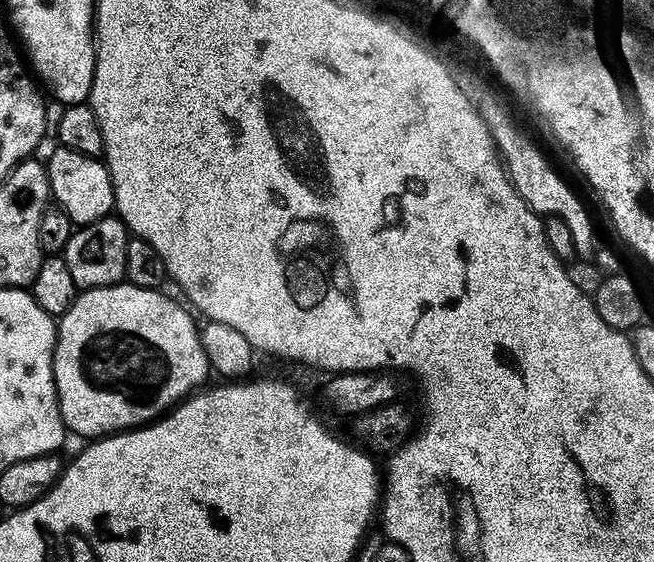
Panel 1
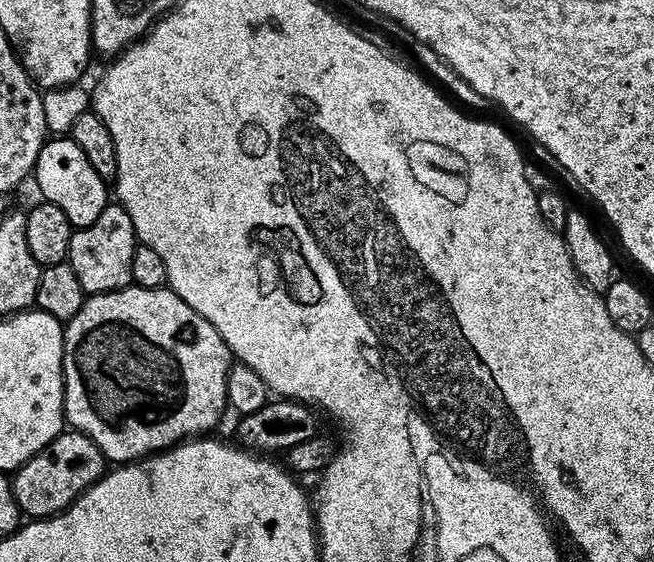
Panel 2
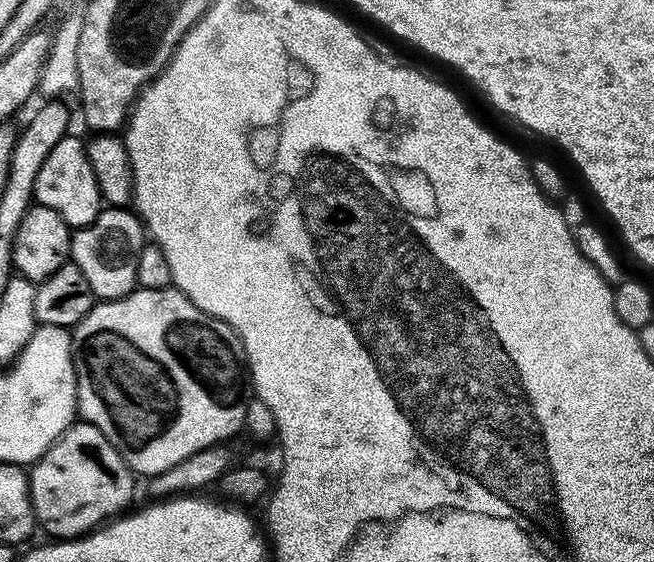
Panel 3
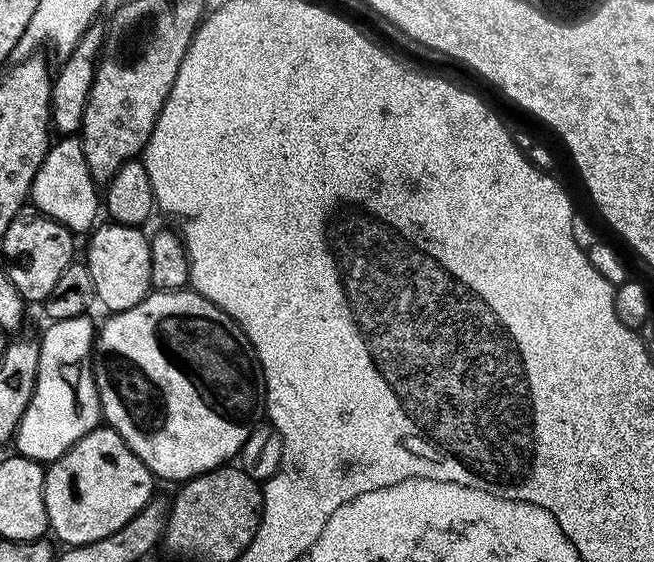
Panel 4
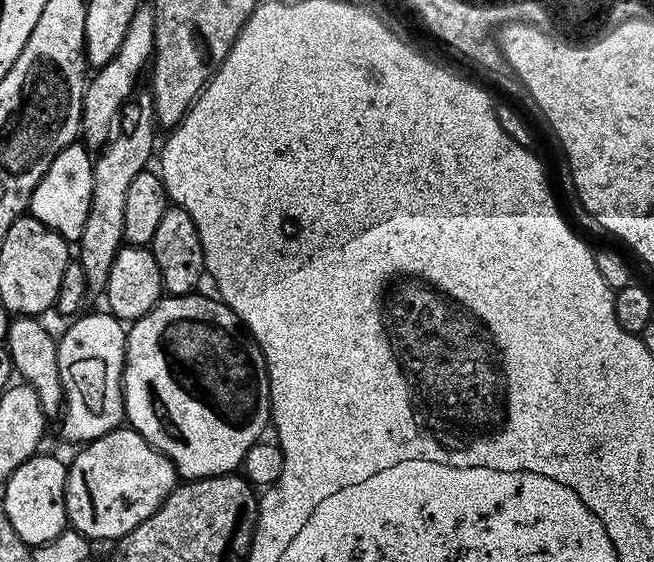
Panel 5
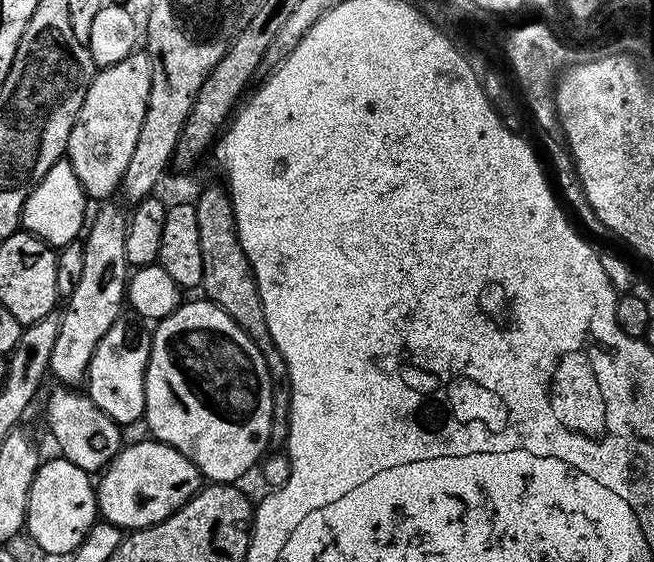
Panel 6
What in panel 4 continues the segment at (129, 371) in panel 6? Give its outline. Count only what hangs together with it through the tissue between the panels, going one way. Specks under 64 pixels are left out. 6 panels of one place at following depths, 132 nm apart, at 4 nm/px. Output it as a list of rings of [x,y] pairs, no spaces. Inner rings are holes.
[[[88,316],[53,320],[47,326],[44,336],[39,337],[40,357],[38,358],[38,378],[30,406],[20,423],[20,429],[14,437],[15,451],[32,460],[51,462],[59,456],[66,455],[83,436],[101,427],[100,395],[96,389],[94,371],[94,345],[96,343],[97,325],[91,324]]]

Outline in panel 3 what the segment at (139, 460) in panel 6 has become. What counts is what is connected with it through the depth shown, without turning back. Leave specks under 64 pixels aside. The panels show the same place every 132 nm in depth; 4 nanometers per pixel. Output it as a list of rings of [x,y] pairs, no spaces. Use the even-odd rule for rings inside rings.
[[[73,422],[28,472],[28,489],[37,525],[52,535],[49,537],[61,540],[86,536],[121,515],[129,507],[136,483],[137,477],[110,438],[98,426],[83,422]]]

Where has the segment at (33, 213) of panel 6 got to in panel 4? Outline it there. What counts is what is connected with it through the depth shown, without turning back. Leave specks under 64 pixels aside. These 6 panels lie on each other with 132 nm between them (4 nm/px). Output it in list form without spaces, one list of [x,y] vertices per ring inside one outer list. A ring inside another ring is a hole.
[[[60,138],[49,147],[46,158],[32,183],[30,200],[36,211],[46,213],[62,226],[66,226],[73,234],[80,232],[88,234],[93,231],[97,223],[95,220],[96,204],[98,208],[98,185],[90,178],[90,170],[86,166],[86,154],[79,139]]]

